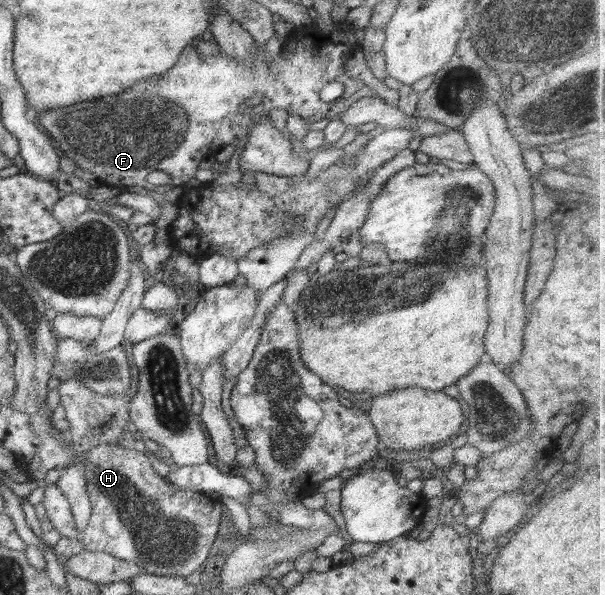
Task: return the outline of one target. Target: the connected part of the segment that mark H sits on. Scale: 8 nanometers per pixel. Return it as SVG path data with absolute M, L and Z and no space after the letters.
M112 443L99 444L95 447L88 455L86 453L81 454L81 459L84 465L84 476L87 480L87 493L89 494L89 499L93 504L93 512L89 523L86 528L82 531L80 536L83 548L86 551L106 553L114 558L124 560L126 562L132 562L142 567L143 572L148 574L154 574L156 576L165 577L178 577L178 576L188 576L198 570L204 564L212 544L214 544L215 536L218 534L218 528L220 528L220 520L222 520L222 502L213 499L209 494L199 493L193 490L182 490L181 488L175 487L168 479L163 476L158 475L150 463L150 458L148 458L146 453L136 451L136 449L128 449L123 447L122 444L113 445Z

